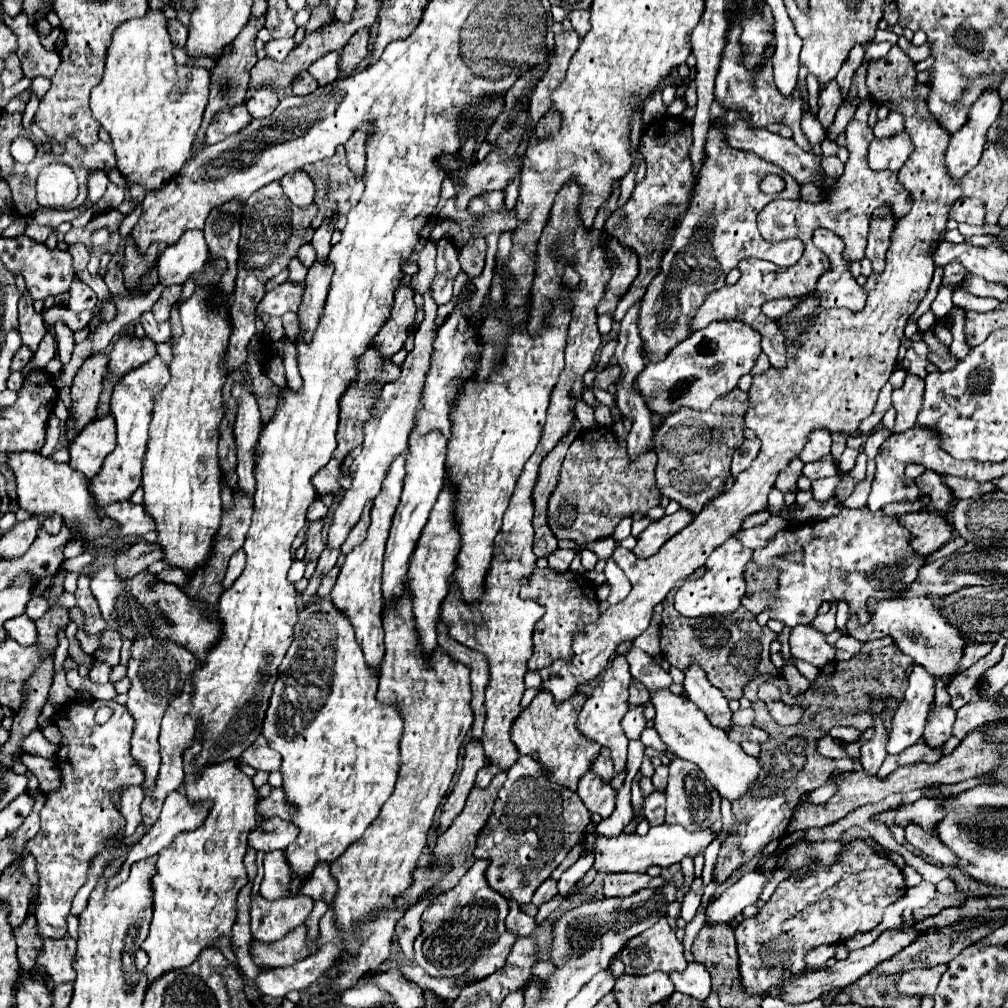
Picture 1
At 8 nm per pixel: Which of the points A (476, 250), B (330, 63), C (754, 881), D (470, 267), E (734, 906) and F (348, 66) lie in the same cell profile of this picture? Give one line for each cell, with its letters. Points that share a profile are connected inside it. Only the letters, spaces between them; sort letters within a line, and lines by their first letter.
A D
B
C E
F

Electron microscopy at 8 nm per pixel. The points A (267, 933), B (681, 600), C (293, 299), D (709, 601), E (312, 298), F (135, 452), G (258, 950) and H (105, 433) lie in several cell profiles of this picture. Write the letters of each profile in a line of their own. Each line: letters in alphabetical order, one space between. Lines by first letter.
A
B D
C
E
F
G
H

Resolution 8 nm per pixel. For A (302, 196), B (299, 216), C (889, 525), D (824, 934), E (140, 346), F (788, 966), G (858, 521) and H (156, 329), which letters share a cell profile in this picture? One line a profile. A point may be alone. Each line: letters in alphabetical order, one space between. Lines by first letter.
A
B
C G
D F
E
H

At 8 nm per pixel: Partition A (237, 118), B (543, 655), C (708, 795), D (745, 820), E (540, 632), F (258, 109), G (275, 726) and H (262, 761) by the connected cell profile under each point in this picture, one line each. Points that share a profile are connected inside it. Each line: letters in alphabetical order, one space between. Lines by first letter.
A
B E
C
D
F
G
H

